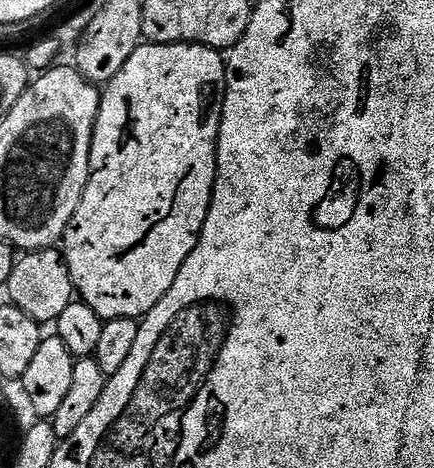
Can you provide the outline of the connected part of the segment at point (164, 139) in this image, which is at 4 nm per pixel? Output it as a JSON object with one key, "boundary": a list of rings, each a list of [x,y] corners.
{"boundary":[[[173,42],[172,44],[143,44],[136,48],[136,52],[132,52],[132,56],[128,56],[128,64],[124,64],[124,68],[120,68],[120,72],[116,72],[113,80],[101,91],[102,103],[98,109],[98,119],[94,125],[94,135],[92,136],[92,148],[90,149],[90,175],[88,176],[88,184],[84,188],[84,196],[80,200],[80,204],[76,208],[76,216],[72,216],[72,220],[68,224],[68,228],[64,232],[60,249],[66,263],[68,264],[68,272],[72,276],[72,284],[76,291],[77,297],[88,304],[88,308],[92,308],[92,312],[96,312],[96,316],[100,316],[103,322],[111,322],[112,320],[120,320],[121,318],[145,318],[148,312],[152,312],[152,308],[156,308],[156,304],[160,304],[160,300],[164,300],[164,296],[172,288],[172,284],[176,284],[176,276],[180,276],[180,268],[184,268],[184,260],[188,260],[188,256],[192,256],[192,248],[196,248],[200,232],[204,228],[204,220],[208,216],[208,208],[210,207],[210,197],[214,191],[214,181],[218,175],[218,129],[222,123],[222,95],[226,84],[226,60],[219,51],[213,50],[211,46],[200,46],[196,42]]]}

